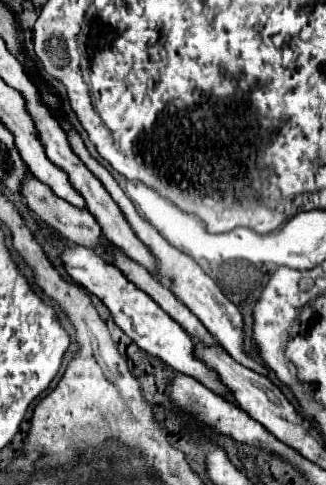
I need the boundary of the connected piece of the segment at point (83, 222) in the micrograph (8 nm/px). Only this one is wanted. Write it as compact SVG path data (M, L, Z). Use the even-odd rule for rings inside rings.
M31 173L25 177L25 181L21 183L21 195L25 197L27 205L31 211L35 211L43 223L47 223L49 227L57 229L63 237L67 237L69 241L73 241L75 245L83 245L83 247L89 247L93 249L99 257L103 257L107 263L111 261L109 255L105 253L107 251L107 241L103 239L103 233L101 233L101 227L97 225L97 221L87 213L87 209L77 209L73 205L69 205L67 201L61 201L61 197L57 197L49 185L41 183L37 177L33 177Z

